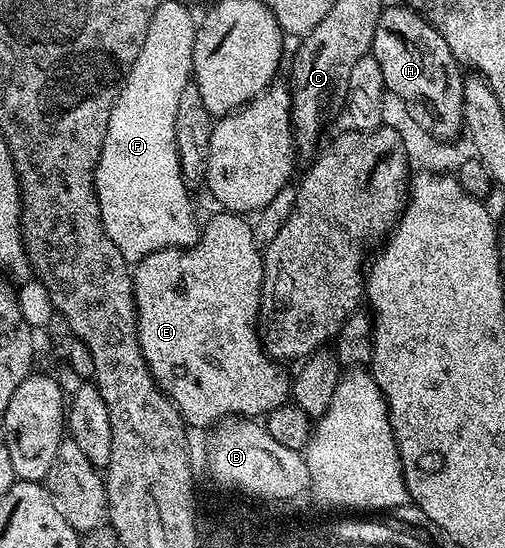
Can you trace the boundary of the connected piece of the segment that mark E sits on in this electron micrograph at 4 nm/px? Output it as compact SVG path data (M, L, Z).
M216 210L216 213L209 218L208 221L203 221L202 231L200 234L200 240L192 248L167 248L166 250L158 250L154 254L150 254L146 258L142 258L134 268L132 272L132 289L134 290L134 298L136 299L136 333L140 339L140 345L142 346L142 354L146 358L148 363L148 369L152 372L153 378L156 380L158 387L164 391L164 395L172 401L172 405L180 411L180 417L183 418L185 425L191 426L192 424L196 428L204 428L207 424L212 424L215 420L219 422L227 421L229 418L264 418L274 411L275 408L280 408L290 396L290 376L289 373L280 372L281 365L277 361L273 360L267 352L264 351L264 345L262 343L261 333L258 331L258 321L260 318L260 291L264 285L264 261L262 259L261 249L256 249L256 240L252 237L252 228L247 224L243 215L235 212L225 212L223 210Z

